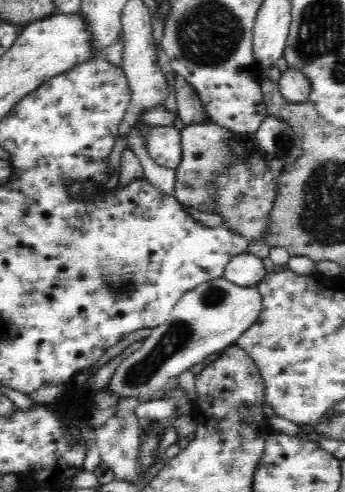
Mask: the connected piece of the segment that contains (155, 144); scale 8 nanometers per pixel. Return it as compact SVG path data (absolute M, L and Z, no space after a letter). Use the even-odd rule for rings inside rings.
M168 126L150 127L144 136L150 158L158 166L175 169L181 160L180 130Z

